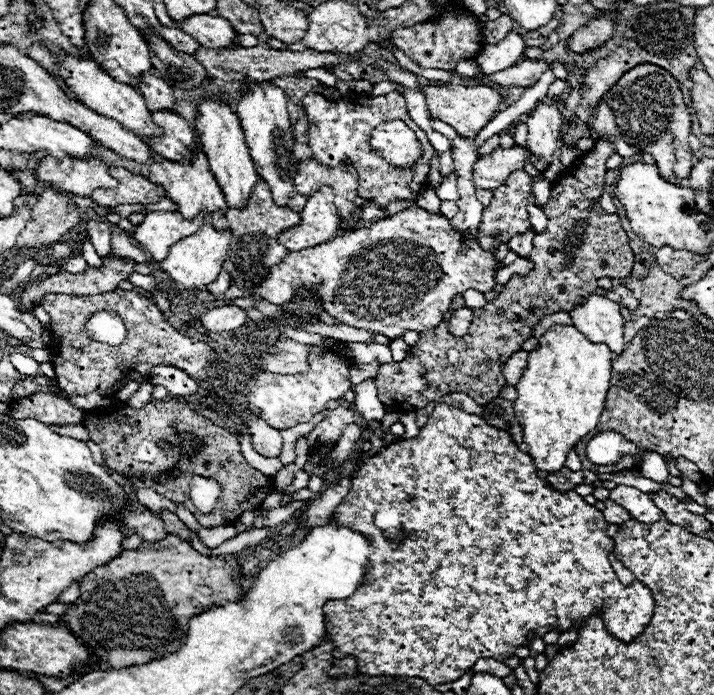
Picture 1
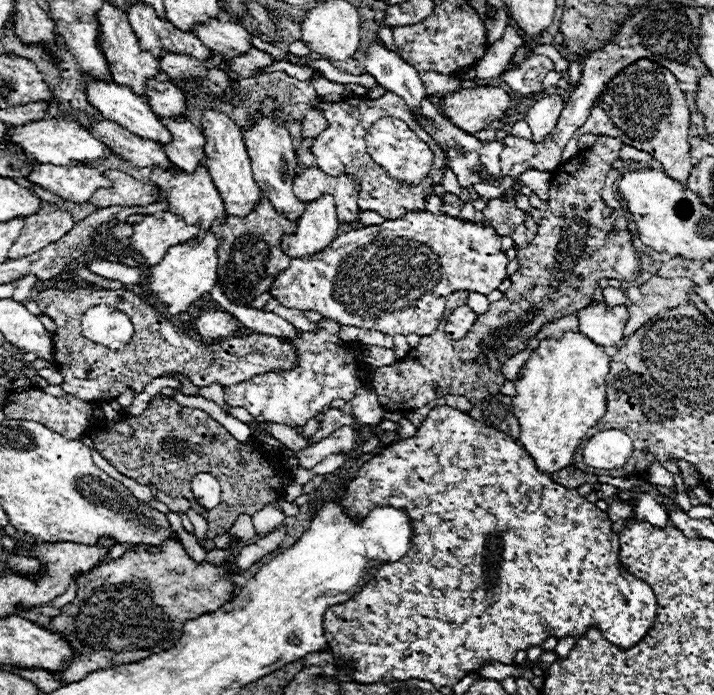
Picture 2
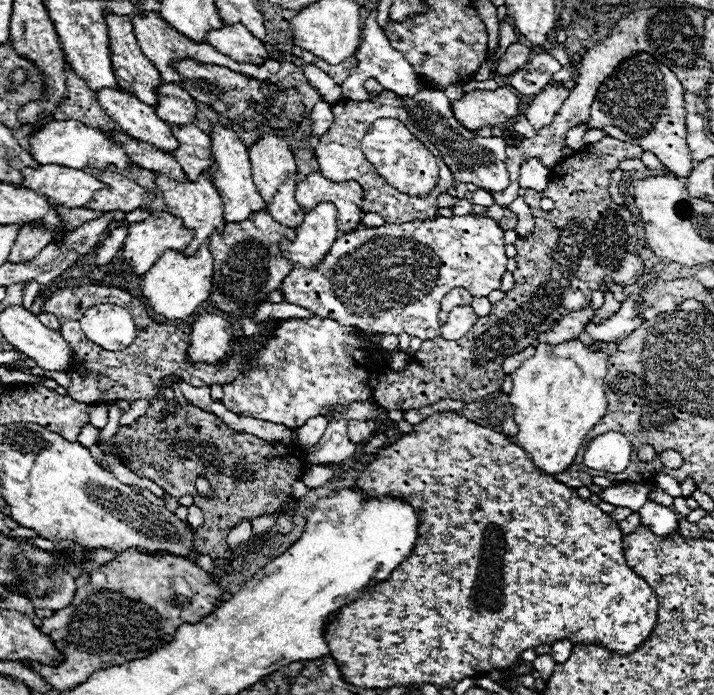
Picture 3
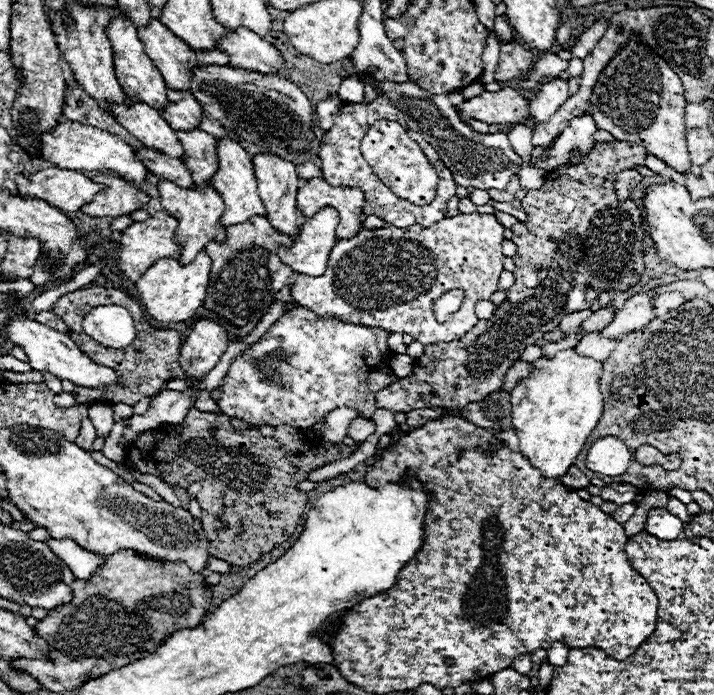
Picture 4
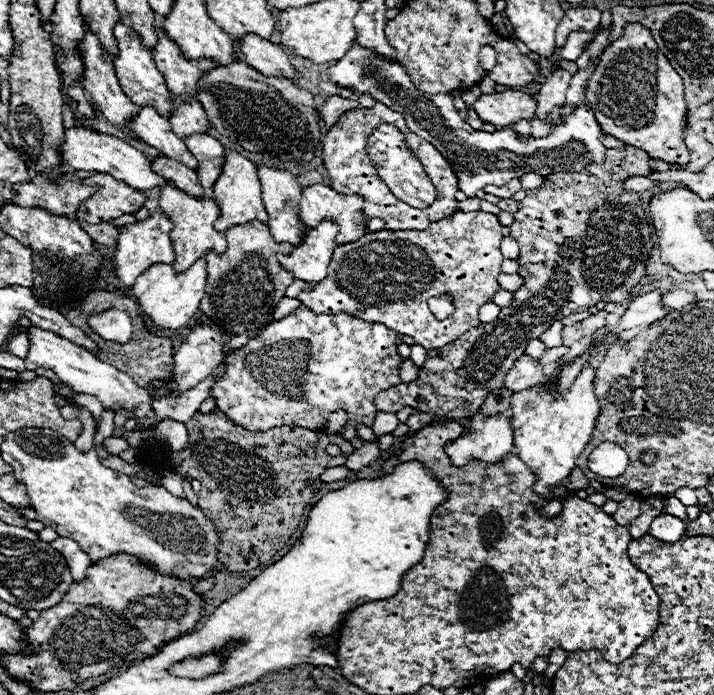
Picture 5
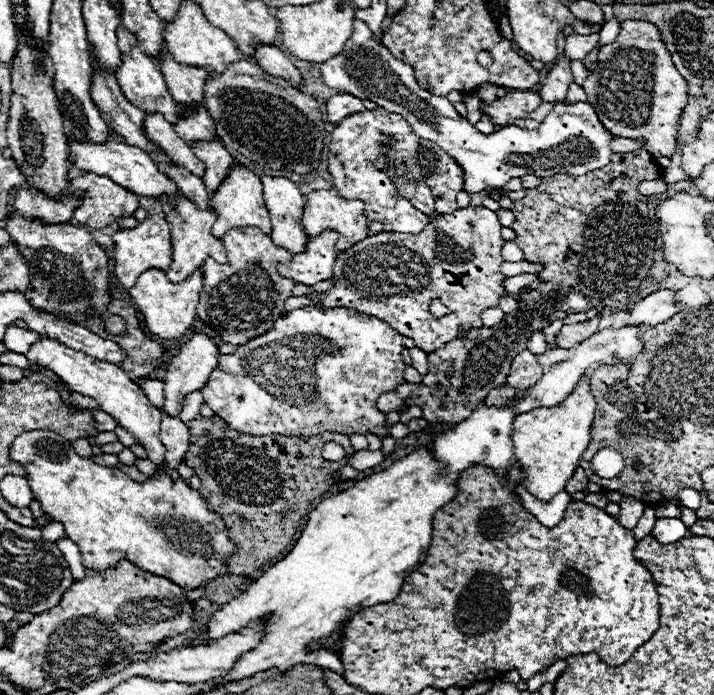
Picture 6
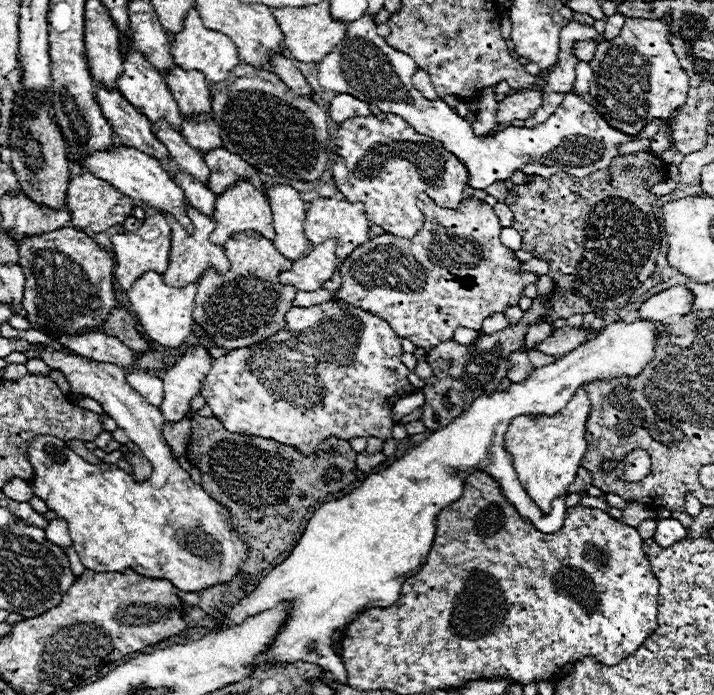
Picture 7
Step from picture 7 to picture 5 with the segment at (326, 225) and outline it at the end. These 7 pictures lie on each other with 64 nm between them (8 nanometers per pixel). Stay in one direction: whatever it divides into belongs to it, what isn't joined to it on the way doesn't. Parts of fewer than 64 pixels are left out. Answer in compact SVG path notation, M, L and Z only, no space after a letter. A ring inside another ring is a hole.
M314 184L302 190L300 218L310 228L316 228L326 218L336 222L340 228L338 244L348 244L366 234L368 218L362 206L364 202L356 194L344 196L326 184Z

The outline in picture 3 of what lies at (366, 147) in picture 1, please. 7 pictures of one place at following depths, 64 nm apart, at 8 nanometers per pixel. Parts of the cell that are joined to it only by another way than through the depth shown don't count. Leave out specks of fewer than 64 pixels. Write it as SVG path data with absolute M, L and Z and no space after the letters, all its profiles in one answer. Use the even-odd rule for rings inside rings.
M380 92L374 100L366 100L366 102L352 102L352 100L342 100L338 104L334 104L334 124L330 126L330 130L326 134L320 136L320 142L316 146L316 158L318 158L318 166L320 166L320 174L332 182L346 182L346 180L354 180L362 186L364 197L360 204L362 212L376 212L380 214L388 224L406 224L412 220L434 220L438 218L438 196L446 194L448 188L456 186L450 168L438 158L438 150L430 144L426 135L418 130L409 120L408 113L402 106L402 100L394 94L394 92ZM378 118L398 118L408 130L420 140L426 148L430 148L430 152L434 152L436 160L438 160L438 168L440 168L440 180L436 190L430 194L430 198L426 200L414 200L406 194L400 194L398 190L394 190L390 184L386 184L378 172L374 170L374 166L370 166L370 162L364 158L360 142L366 134L366 130L372 126L374 120Z

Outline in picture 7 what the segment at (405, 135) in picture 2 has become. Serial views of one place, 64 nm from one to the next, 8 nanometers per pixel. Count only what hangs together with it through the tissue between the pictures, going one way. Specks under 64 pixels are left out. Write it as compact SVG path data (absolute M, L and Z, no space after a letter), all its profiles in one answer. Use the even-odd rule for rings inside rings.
M420 194L418 208L424 214L424 226L414 238L400 238L394 234L376 236L338 266L342 272L342 288L336 300L378 314L382 320L390 322L400 338L408 338L418 348L434 348L440 342L452 340L458 326L480 330L484 318L498 312L504 314L508 306L518 306L522 290L534 284L538 276L520 272L522 262L500 242L500 220L486 202L470 196L456 208L442 208L426 194Z

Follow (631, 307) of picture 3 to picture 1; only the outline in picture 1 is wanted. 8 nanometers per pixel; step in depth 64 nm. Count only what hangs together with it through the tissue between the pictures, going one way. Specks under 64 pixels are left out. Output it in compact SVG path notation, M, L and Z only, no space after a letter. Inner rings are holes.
M592 294L582 306L570 312L574 326L590 338L590 342L604 342L612 352L620 354L626 344L622 340L624 318L620 306L604 296Z

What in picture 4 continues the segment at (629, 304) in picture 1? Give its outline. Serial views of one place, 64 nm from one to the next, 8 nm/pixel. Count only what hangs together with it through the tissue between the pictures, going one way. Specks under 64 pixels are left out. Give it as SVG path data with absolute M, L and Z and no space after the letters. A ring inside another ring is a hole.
M604 308L604 310L598 310L598 312L592 312L590 318L586 318L580 326L580 334L588 334L588 332L598 332L602 330L602 326L610 324L614 318L614 310L612 308Z

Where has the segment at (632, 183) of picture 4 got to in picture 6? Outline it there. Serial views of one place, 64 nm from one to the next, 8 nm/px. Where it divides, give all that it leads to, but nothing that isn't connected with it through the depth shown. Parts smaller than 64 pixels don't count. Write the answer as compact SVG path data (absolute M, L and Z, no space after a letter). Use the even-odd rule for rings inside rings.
M658 179L652 181L643 181L642 184L638 186L638 190L640 190L642 194L646 194L646 196L660 196L660 194L664 194L664 192L668 190L668 187L668 184Z

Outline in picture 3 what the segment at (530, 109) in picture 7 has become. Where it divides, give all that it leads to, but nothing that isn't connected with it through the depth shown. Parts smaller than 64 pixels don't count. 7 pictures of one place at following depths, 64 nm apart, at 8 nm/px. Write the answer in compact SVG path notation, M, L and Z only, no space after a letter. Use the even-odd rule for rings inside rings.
M472 90L462 96L462 100L452 102L454 116L468 130L478 130L482 126L500 126L510 122L520 114L520 98L508 90Z

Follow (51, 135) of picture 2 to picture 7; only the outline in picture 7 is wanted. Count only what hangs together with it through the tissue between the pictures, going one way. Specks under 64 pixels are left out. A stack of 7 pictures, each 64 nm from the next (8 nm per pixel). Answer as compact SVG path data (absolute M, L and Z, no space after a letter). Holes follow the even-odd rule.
M114 146L110 152L94 152L92 156L86 156L82 160L82 166L88 168L94 176L110 182L118 192L132 198L136 204L146 204L152 210L158 212L170 212L188 232L192 232L192 222L186 214L186 198L182 188L168 176L168 172L162 168L162 164L156 158L150 158L142 154L140 150L126 148L126 146Z

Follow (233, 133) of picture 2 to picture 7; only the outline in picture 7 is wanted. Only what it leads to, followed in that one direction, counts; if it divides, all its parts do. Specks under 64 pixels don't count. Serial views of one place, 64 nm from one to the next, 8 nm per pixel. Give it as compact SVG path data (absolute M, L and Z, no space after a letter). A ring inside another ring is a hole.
M246 180L238 182L236 186L232 186L230 190L222 192L222 194L216 198L216 212L214 212L212 218L214 218L214 222L216 222L216 228L214 228L214 232L210 234L210 240L212 240L216 246L224 246L224 242L226 242L234 232L244 232L244 230L258 232L258 234L262 234L262 236L268 238L268 240L274 240L274 236L276 236L274 226L272 226L272 210L270 210L268 200L262 196L262 192L254 190L254 186L250 186L250 182L246 182Z

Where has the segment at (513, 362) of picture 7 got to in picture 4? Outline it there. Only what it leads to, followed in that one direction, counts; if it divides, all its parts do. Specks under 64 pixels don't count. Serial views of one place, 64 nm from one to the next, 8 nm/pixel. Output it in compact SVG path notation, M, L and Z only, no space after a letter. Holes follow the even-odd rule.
M529 362L514 363L505 376L502 389L510 392L518 384L520 379L530 376L532 371L533 367Z

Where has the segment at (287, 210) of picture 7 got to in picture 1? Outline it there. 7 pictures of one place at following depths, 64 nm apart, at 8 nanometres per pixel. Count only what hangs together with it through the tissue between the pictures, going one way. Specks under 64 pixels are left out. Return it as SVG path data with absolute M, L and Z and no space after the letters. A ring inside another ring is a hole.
M262 84L242 96L242 100L238 104L238 118L240 118L240 126L246 134L246 144L250 146L256 176L268 184L268 188L274 196L274 202L278 206L286 206L300 214L306 204L306 198L292 190L294 188L292 180L298 170L298 160L292 154L292 148L296 142L292 136L292 126L288 120L286 104L288 104L288 100L280 88Z

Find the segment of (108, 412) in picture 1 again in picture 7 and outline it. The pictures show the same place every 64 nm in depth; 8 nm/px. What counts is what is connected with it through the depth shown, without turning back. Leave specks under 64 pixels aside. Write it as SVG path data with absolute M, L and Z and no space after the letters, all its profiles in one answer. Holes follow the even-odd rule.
M194 418L192 436L188 442L188 460L202 472L202 488L218 502L230 506L230 516L234 530L250 544L250 558L242 564L242 572L258 574L292 544L296 532L308 520L306 516L328 496L348 488L354 482L356 452L348 440L328 438L318 456L302 456L298 450L274 442L262 436L234 434L224 430L224 426L212 418ZM336 448L336 454L330 450ZM342 454L342 458L338 458ZM350 456L350 460L346 460ZM336 466L344 482L348 484L326 484L324 470Z

